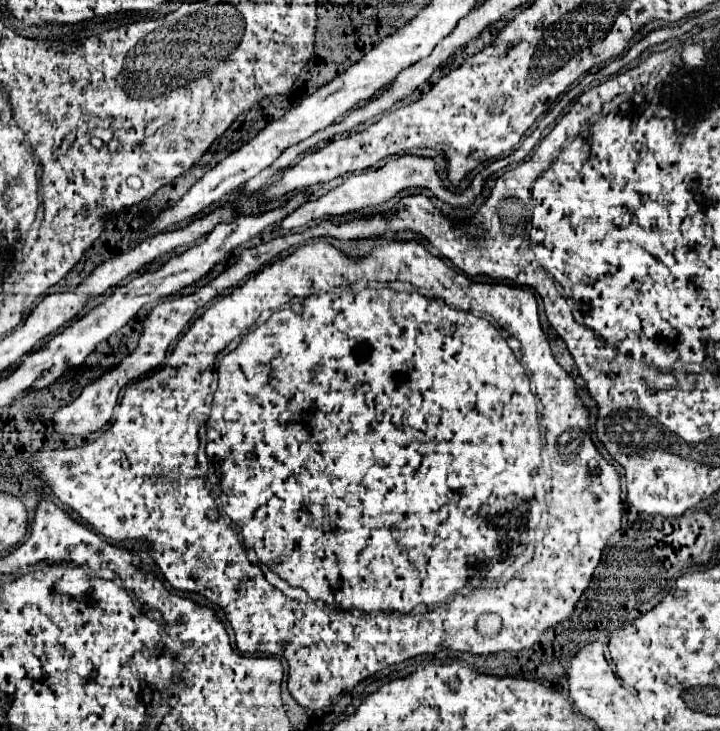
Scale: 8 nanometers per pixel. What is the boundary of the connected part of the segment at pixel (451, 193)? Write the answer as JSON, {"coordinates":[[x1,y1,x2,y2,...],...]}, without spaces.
{"coordinates":[[516,151,516,155,508,155,504,159,498,159,494,161,492,165,488,165,482,173,478,173,470,185,460,191,460,189,450,189,450,187,444,187,444,181,440,179,440,173,436,171,436,161,432,157,418,157,418,155,402,155,402,157,396,157,396,159,388,159,382,167,378,169,370,169,366,173,360,173,360,175,352,175,348,177,342,185,338,185,336,189,328,191,326,195,314,199,314,201,308,201,304,205,300,205,294,213,290,213,282,223,280,227,286,229,286,231,292,231,292,229,300,229,304,225,308,225,310,221,314,219,324,219,324,217,336,217,336,215,344,215,344,213,352,213,352,211,362,211,362,209,374,209,378,207,380,203,388,201,390,197,394,197,396,193,400,193,402,189,408,189,408,187,428,187,436,197,440,197,442,201,450,203,452,207,468,207,474,197,480,193,482,189,482,183,488,175,496,173,498,169,504,169,512,163,518,163,524,159,524,151]]}

